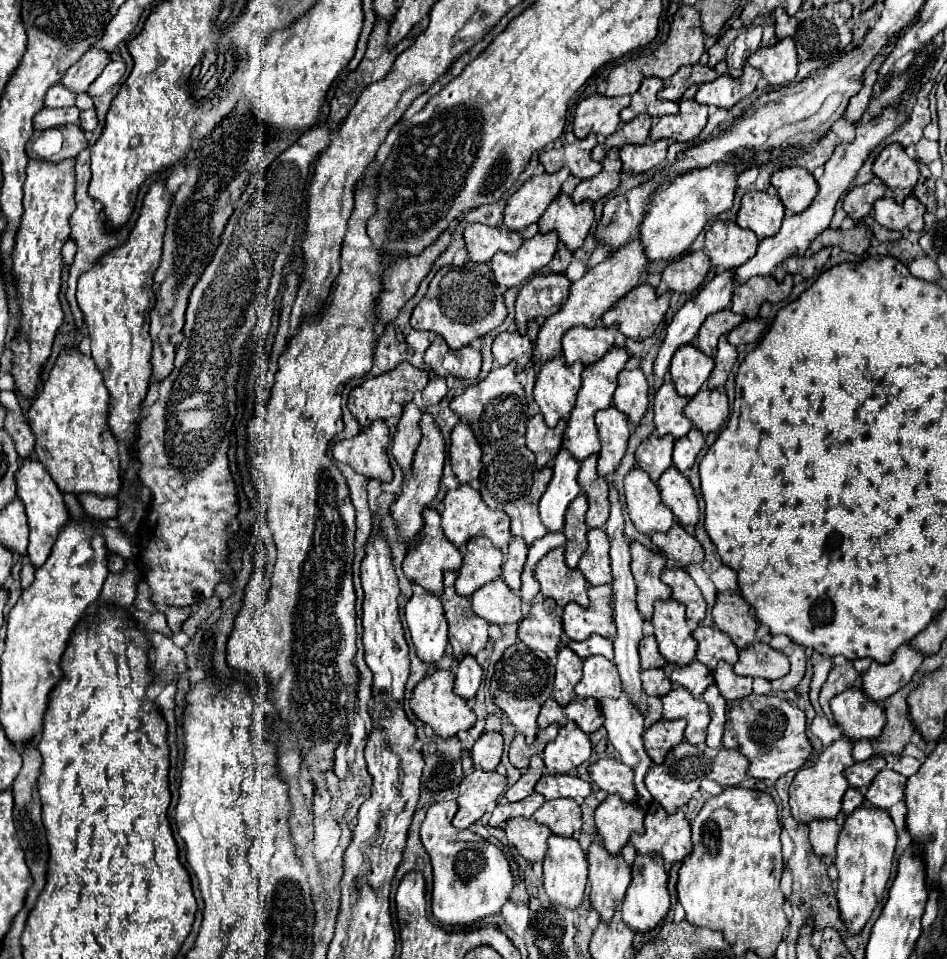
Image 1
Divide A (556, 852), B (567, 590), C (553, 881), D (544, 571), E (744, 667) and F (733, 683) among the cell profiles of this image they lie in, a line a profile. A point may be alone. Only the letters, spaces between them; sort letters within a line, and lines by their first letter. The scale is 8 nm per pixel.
A C
B D
E
F

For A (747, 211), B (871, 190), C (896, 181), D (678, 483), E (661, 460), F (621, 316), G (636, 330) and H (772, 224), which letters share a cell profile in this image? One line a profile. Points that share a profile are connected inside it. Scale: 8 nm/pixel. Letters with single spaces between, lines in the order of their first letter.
A H
B
C
D
E
F G

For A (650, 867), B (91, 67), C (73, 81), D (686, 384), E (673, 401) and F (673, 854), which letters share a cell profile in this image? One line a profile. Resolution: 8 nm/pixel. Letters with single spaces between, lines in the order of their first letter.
A
B C
D
E
F

